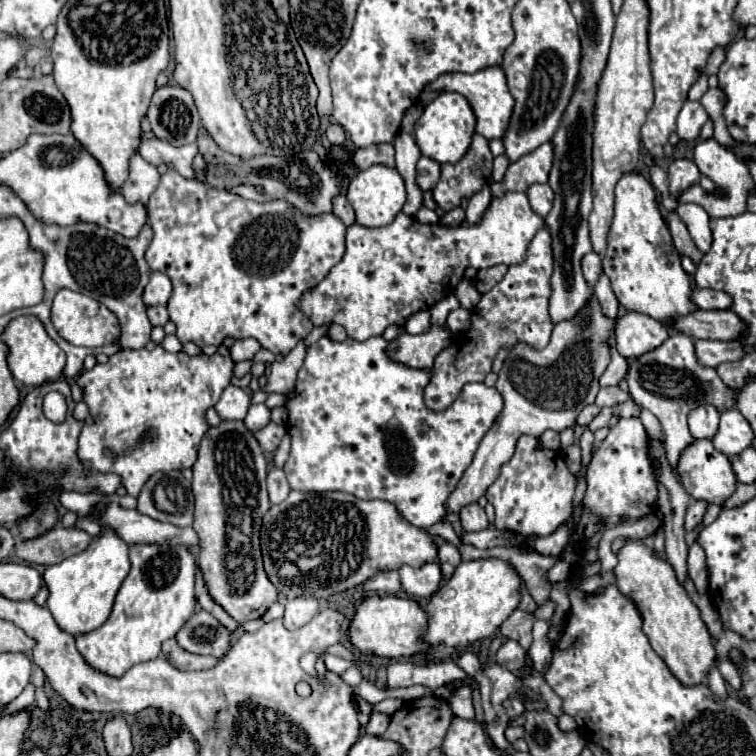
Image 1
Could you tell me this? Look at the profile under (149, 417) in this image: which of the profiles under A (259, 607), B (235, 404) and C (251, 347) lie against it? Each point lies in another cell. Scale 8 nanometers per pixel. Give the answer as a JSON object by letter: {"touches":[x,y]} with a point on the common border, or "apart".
{"A":{"touches":[199,446]},"B":{"touches":[220,395]},"C":{"touches":[230,356]}}

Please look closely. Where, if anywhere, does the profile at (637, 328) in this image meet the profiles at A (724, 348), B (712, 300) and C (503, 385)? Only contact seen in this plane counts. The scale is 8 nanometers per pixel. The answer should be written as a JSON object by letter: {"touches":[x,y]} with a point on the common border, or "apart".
{"A":"apart","B":"apart","C":{"touches":[613,328]}}

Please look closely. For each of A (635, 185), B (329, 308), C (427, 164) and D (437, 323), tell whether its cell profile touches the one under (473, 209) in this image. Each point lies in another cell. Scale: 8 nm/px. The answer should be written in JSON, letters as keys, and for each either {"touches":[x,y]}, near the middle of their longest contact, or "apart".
{"A":"apart","B":{"touches":[481,215]},"C":"apart","D":"apart"}

